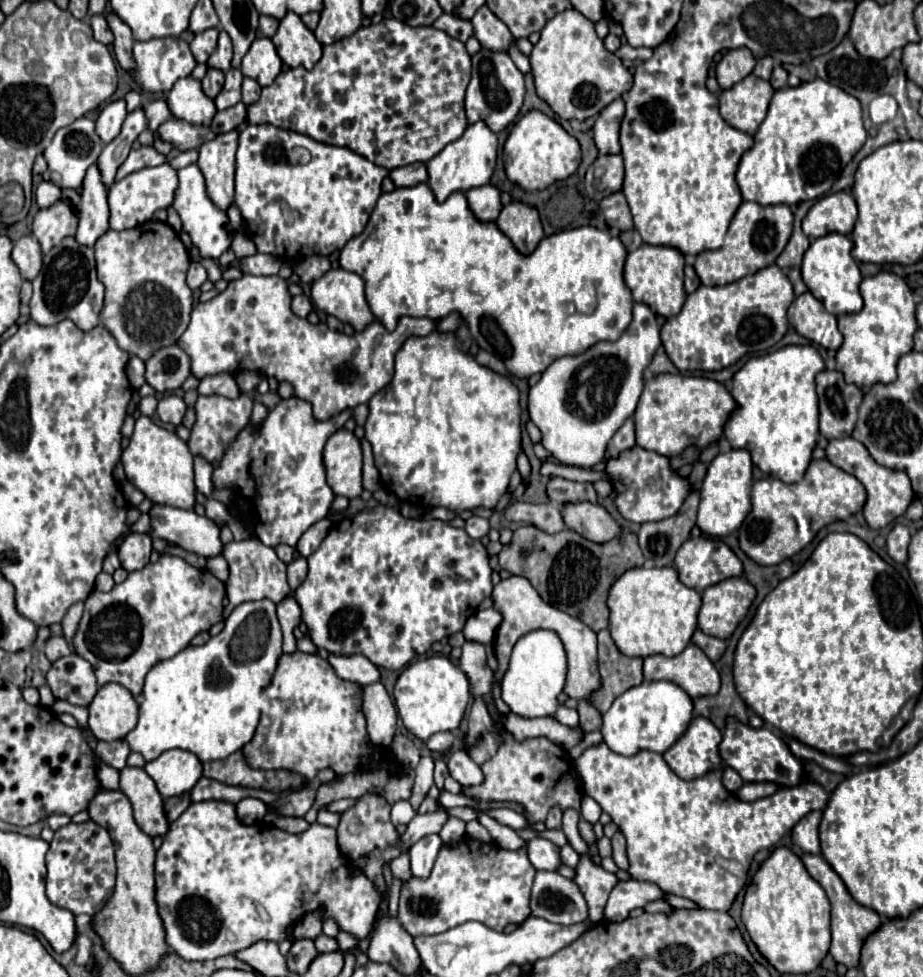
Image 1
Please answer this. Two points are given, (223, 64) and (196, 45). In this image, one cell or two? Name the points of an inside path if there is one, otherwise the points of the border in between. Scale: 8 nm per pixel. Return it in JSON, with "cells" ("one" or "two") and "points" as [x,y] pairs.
{"cells":"two","points":[[207,64],[208,58],[216,49],[220,30]]}

